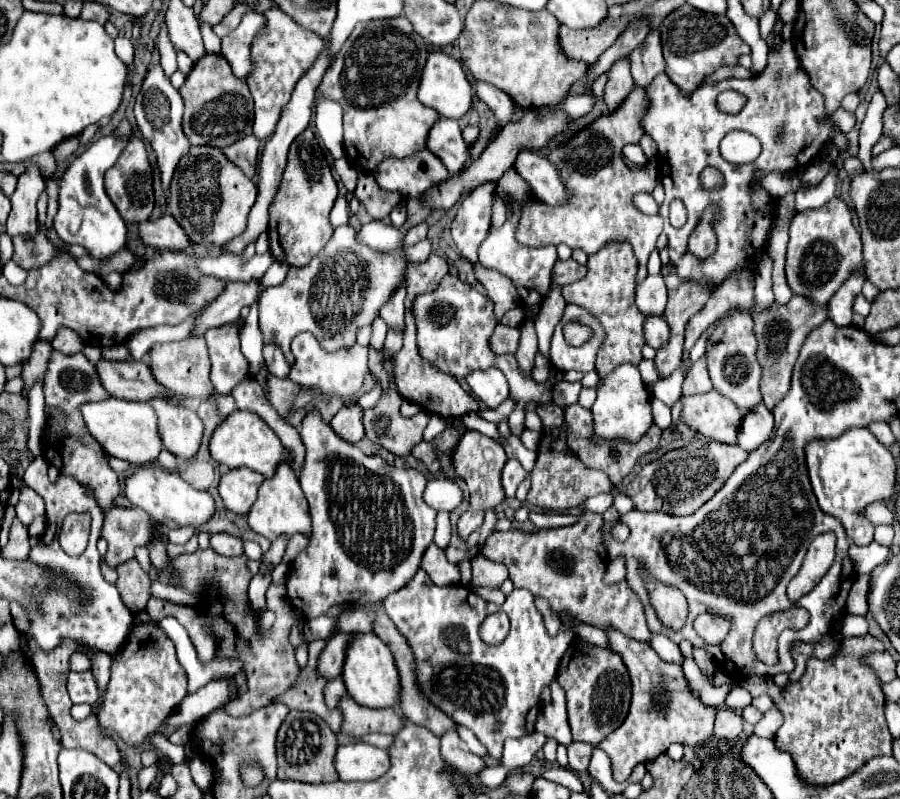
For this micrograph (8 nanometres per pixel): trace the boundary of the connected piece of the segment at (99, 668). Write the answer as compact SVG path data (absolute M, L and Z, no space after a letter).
M86 647L86 655L92 659L92 673L94 673L96 683L98 683L98 689L100 689L100 697L92 705L92 715L98 715L100 713L100 707L102 707L102 701L104 701L104 693L106 693L108 681L110 681L110 665L112 665L112 659L110 659L108 653L96 651L92 647Z

